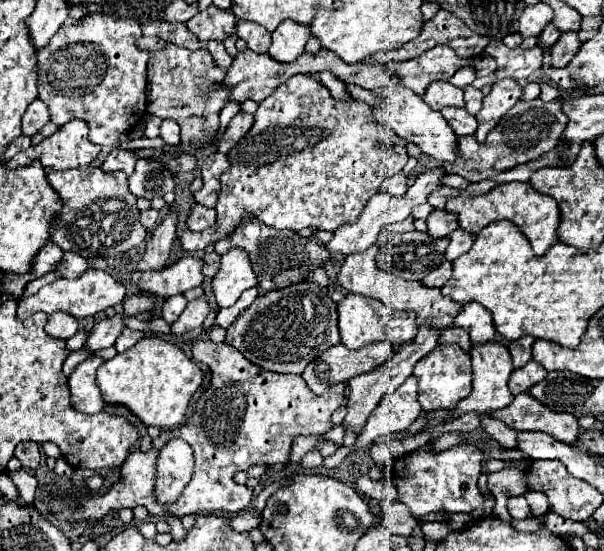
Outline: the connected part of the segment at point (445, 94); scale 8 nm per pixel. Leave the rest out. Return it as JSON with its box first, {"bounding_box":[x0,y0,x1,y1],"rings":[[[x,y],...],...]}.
{"bounding_box":[424,81,464,111],"rings":[[[434,81],[426,93],[424,93],[424,101],[434,107],[436,111],[444,109],[444,107],[464,107],[464,97],[462,97],[462,89],[454,87],[452,83],[444,83],[444,81]]]}

